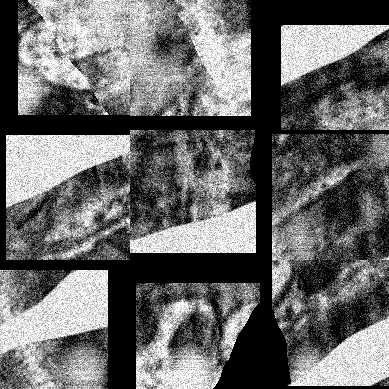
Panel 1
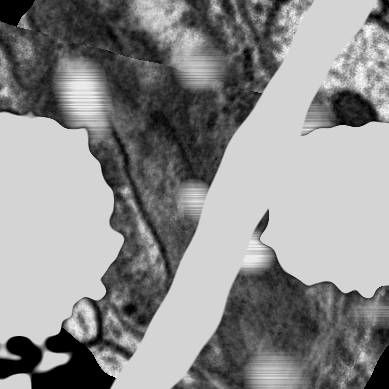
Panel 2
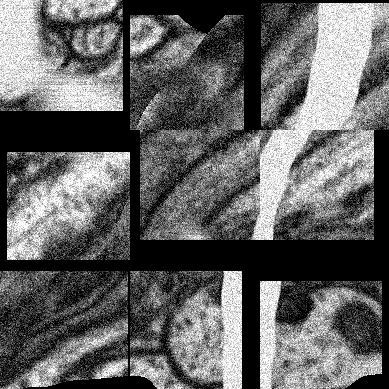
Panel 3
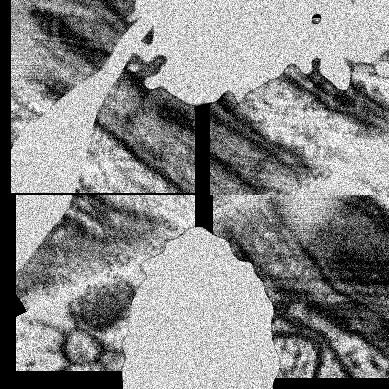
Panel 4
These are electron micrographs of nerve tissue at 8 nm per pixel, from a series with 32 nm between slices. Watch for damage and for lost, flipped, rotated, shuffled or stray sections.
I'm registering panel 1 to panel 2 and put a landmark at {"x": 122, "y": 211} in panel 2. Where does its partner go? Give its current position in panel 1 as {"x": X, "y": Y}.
{"x": 277, "y": 203}

